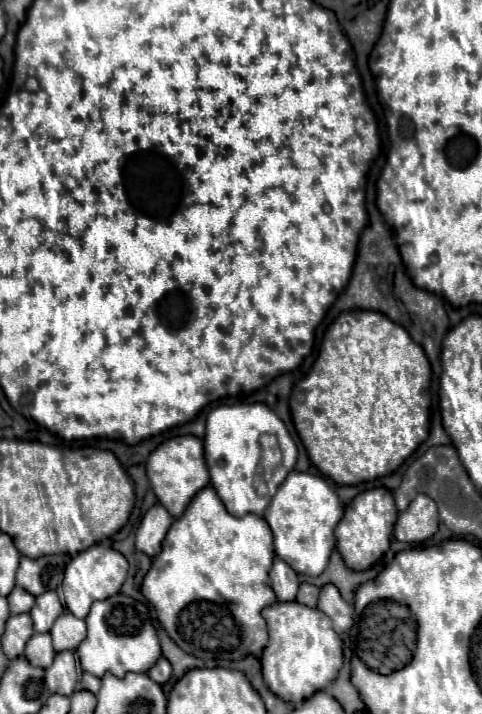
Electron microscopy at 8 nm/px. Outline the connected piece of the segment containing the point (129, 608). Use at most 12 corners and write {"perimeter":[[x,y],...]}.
{"perimeter":[[94,602],[80,642],[98,678],[146,672],[162,656],[148,608]]}

